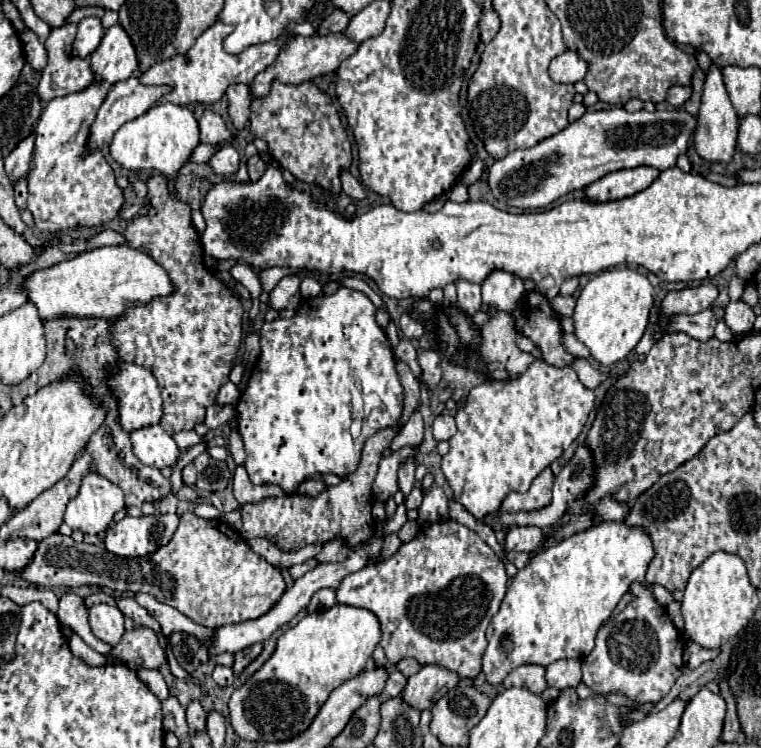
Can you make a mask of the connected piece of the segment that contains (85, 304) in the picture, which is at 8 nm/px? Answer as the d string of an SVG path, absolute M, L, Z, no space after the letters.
M121 244L77 254L71 260L35 270L27 276L27 300L37 306L41 320L55 318L117 318L131 306L143 306L151 298L171 294L167 272L147 254Z

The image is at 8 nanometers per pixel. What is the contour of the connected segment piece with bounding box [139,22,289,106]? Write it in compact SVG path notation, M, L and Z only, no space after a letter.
M215 22L211 28L207 28L197 38L195 46L187 54L179 54L179 56L175 56L167 62L159 62L159 64L151 66L151 70L139 74L139 80L147 86L151 86L151 84L171 84L171 86L175 86L175 90L171 94L165 94L157 104L163 104L163 102L173 102L173 104L181 104L181 106L187 106L191 102L213 104L213 102L221 100L221 96L225 94L229 84L235 84L235 82L251 84L257 72L265 70L271 62L275 62L283 42L287 42L287 38L289 38L289 36L281 36L275 42L255 44L255 46L249 46L239 56L233 56L233 54L227 54L223 50L223 38L227 34L229 34L227 26L223 22Z

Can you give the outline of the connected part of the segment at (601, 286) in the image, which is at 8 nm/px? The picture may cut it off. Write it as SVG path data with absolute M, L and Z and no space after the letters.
M611 268L595 278L581 290L575 310L573 310L573 326L575 336L583 342L591 356L603 364L611 366L617 360L623 360L641 340L647 330L649 310L653 306L653 286L647 276L635 272L631 268Z

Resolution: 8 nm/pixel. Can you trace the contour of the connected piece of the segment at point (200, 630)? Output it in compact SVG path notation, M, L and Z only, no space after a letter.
M137 592L135 600L139 606L143 606L145 610L149 610L151 616L157 618L157 622L161 624L161 630L165 636L169 636L175 630L183 630L189 634L195 634L199 638L199 642L203 642L203 638L207 638L207 634L211 634L211 630L207 630L205 626L199 626L195 622L191 622L187 616L183 616L177 608L167 606L163 602L159 602L155 596L145 594L145 592Z

